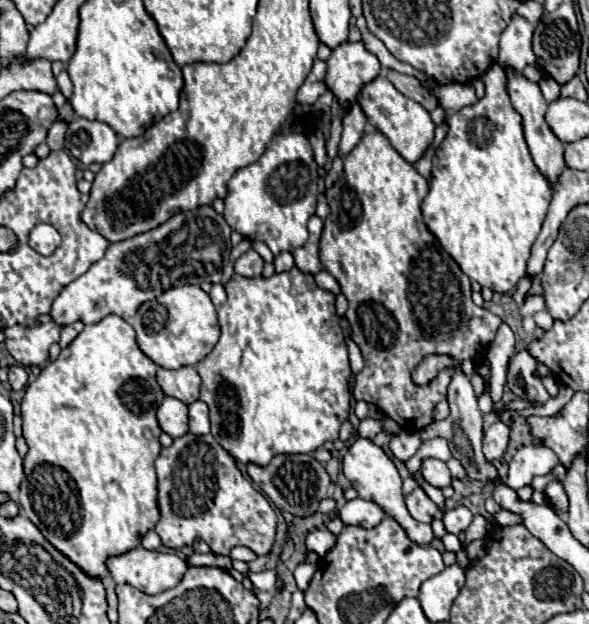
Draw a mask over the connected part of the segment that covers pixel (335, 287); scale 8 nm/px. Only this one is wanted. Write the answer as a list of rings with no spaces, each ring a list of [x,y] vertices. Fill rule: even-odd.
[[[322,270],[322,272],[318,272],[316,276],[314,276],[314,280],[316,280],[316,284],[322,288],[322,290],[326,290],[326,292],[332,292],[332,294],[340,294],[340,284],[334,280],[334,276],[330,276],[326,270]]]

